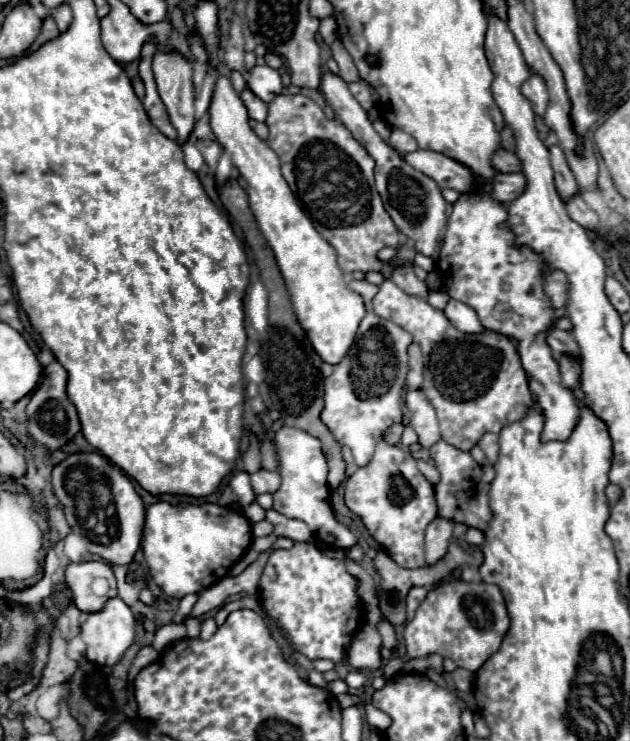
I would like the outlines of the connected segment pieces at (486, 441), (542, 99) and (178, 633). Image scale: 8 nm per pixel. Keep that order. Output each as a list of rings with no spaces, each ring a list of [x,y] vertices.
[[[486,433],[480,439],[478,447],[486,453],[486,457],[488,457],[490,463],[496,463],[496,459],[498,459],[498,435],[496,433]]]
[[[530,73],[530,77],[524,81],[522,95],[532,103],[532,109],[534,109],[536,115],[542,117],[546,113],[546,107],[548,107],[548,91],[546,91],[544,81],[536,73]]]
[[[168,623],[168,625],[164,625],[164,627],[160,627],[160,629],[156,631],[152,647],[154,647],[156,651],[164,651],[164,647],[166,647],[168,643],[174,643],[176,639],[182,639],[182,637],[184,637],[184,623],[180,623],[180,625]]]

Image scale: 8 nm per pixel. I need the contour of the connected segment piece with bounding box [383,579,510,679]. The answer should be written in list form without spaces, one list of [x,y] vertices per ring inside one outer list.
[[[462,579],[438,583],[428,591],[414,619],[406,623],[406,654],[390,659],[383,668],[383,676],[390,679],[399,673],[410,659],[426,657],[430,653],[450,657],[462,669],[478,671],[484,665],[484,661],[498,651],[508,627],[510,619],[506,613],[504,597],[496,585],[468,583]]]

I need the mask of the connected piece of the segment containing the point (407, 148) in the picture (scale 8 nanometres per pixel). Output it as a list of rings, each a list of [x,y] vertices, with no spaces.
[[[392,129],[390,139],[388,139],[388,145],[394,147],[400,155],[406,155],[406,153],[412,153],[412,151],[418,149],[414,137],[410,137],[408,133],[404,133],[404,131],[400,131],[400,129]]]

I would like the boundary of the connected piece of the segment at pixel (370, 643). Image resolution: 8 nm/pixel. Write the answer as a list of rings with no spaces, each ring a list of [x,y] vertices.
[[[366,623],[360,627],[360,631],[354,633],[354,637],[346,649],[346,657],[354,669],[374,671],[382,665],[380,647],[382,647],[382,641],[380,641],[378,629]]]

